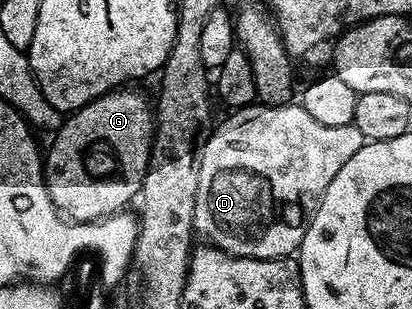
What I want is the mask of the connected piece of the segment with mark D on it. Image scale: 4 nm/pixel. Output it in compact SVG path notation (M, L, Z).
M253 105L231 112L232 115L200 147L198 197L194 201L193 232L201 240L227 255L251 259L283 259L299 252L300 242L312 214L338 169L362 149L366 140L352 125L322 125L299 105L269 107Z

